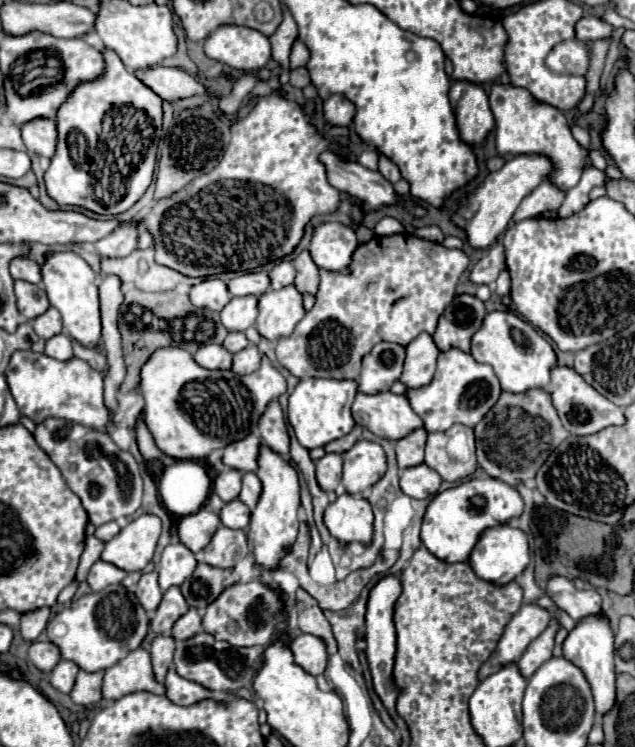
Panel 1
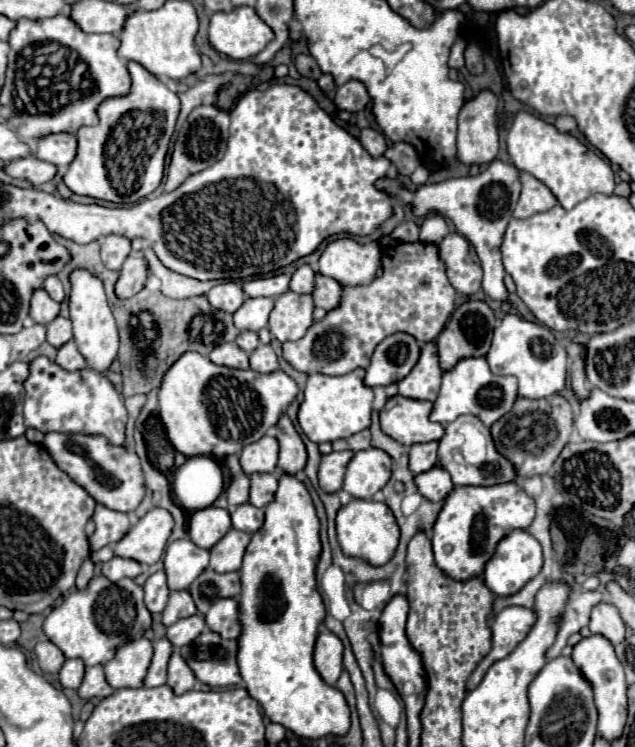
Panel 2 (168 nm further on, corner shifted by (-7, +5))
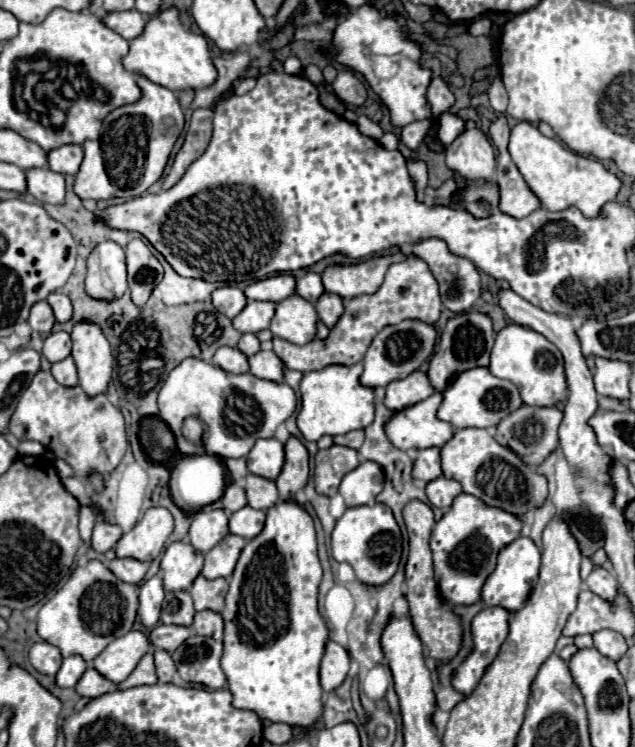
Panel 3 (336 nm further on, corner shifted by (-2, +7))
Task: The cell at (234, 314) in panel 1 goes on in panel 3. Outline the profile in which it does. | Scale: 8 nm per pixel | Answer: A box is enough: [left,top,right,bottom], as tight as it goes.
[232,301,276,333]

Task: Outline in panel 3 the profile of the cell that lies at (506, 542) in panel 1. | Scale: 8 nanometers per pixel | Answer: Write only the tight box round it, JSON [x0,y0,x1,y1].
[482,537,540,615]

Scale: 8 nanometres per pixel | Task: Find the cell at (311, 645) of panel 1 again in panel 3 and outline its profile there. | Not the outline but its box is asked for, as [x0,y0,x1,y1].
[320,641,350,693]

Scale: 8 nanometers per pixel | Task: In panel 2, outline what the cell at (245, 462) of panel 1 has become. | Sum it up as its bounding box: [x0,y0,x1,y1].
[239,435,279,475]

